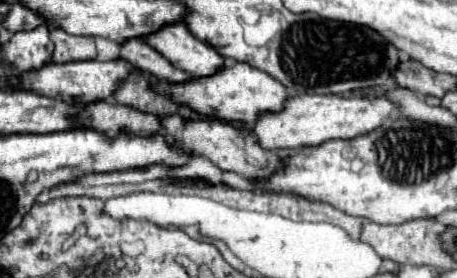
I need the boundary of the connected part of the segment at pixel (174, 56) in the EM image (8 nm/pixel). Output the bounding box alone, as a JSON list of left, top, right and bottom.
[141,23,223,77]

